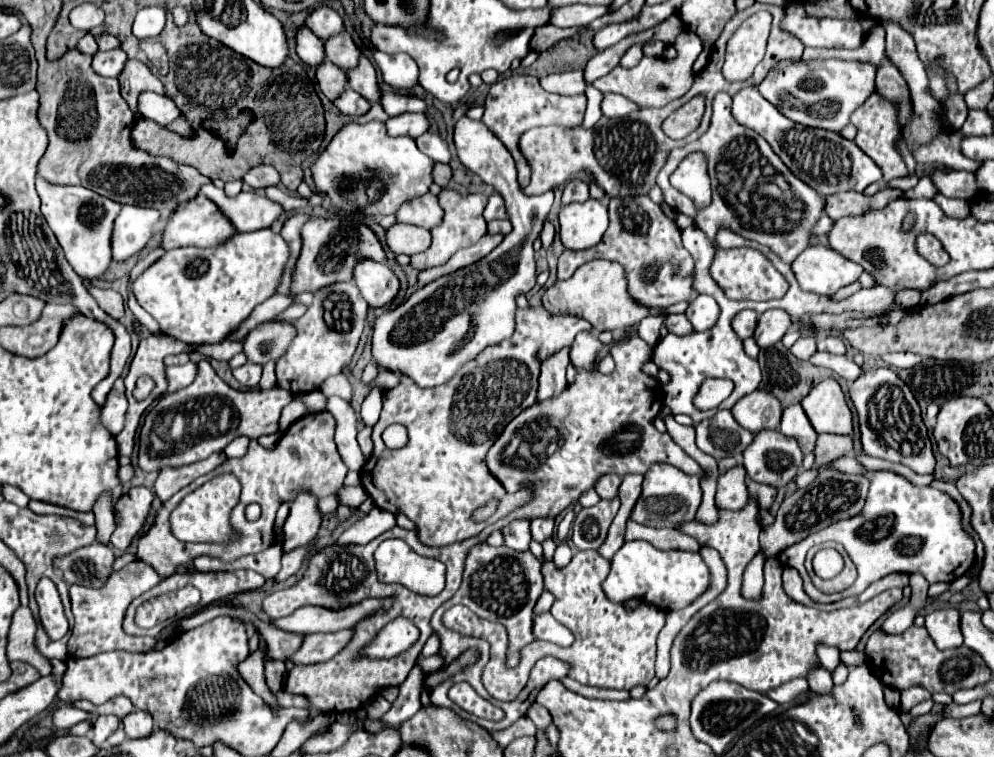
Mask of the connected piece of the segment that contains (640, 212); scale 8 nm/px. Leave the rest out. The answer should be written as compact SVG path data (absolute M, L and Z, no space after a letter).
M624 197L610 199L610 227L604 233L602 241L590 249L570 251L566 249L558 259L558 277L568 279L580 265L592 259L608 259L618 261L626 267L626 277L630 281L630 295L642 305L650 305L650 309L670 307L680 301L690 301L694 297L692 275L694 275L694 259L682 247L678 225L664 215L660 205L656 205L650 197Z

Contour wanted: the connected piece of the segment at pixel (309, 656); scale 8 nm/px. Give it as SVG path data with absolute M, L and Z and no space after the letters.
M354 629L336 631L336 633L312 633L304 639L304 645L290 657L296 665L320 663L338 655L354 637Z

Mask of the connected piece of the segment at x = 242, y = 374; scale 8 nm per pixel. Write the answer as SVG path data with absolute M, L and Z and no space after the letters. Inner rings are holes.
M246 363L246 365L242 365L242 367L238 367L238 369L234 369L232 371L232 375L236 377L236 381L240 383L240 385L244 385L244 387L256 387L258 385L258 381L260 381L260 377L262 377L262 365L256 365L256 363Z

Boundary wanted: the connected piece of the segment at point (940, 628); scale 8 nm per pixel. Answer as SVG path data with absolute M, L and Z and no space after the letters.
M938 609L926 615L926 629L938 649L952 649L962 645L958 617L960 613L956 609Z

